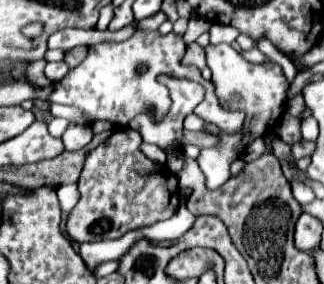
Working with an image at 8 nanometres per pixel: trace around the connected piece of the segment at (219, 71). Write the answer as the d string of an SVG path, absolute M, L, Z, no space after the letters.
M208 45L206 47L206 63L212 71L212 83L216 85L216 95L224 107L242 109L246 113L246 123L252 129L252 137L266 135L280 119L286 109L286 89L288 81L282 73L282 67L268 61L264 65L248 63L240 53L236 53L230 45Z

